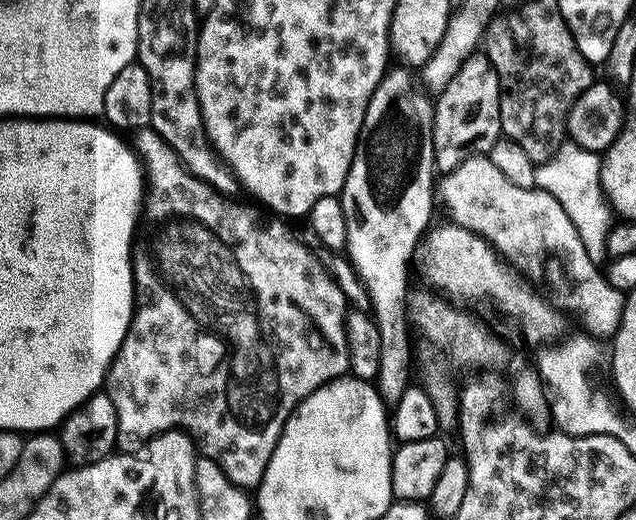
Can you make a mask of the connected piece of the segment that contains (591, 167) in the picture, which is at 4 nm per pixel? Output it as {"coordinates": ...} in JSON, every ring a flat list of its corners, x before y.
{"coordinates":[[564,142,552,158,537,165,534,171,535,185,548,191,560,202,564,212,568,214,570,224,576,226,588,258,599,266,607,261,607,234,612,227,612,210,599,182,601,169,601,157,597,153]]}

